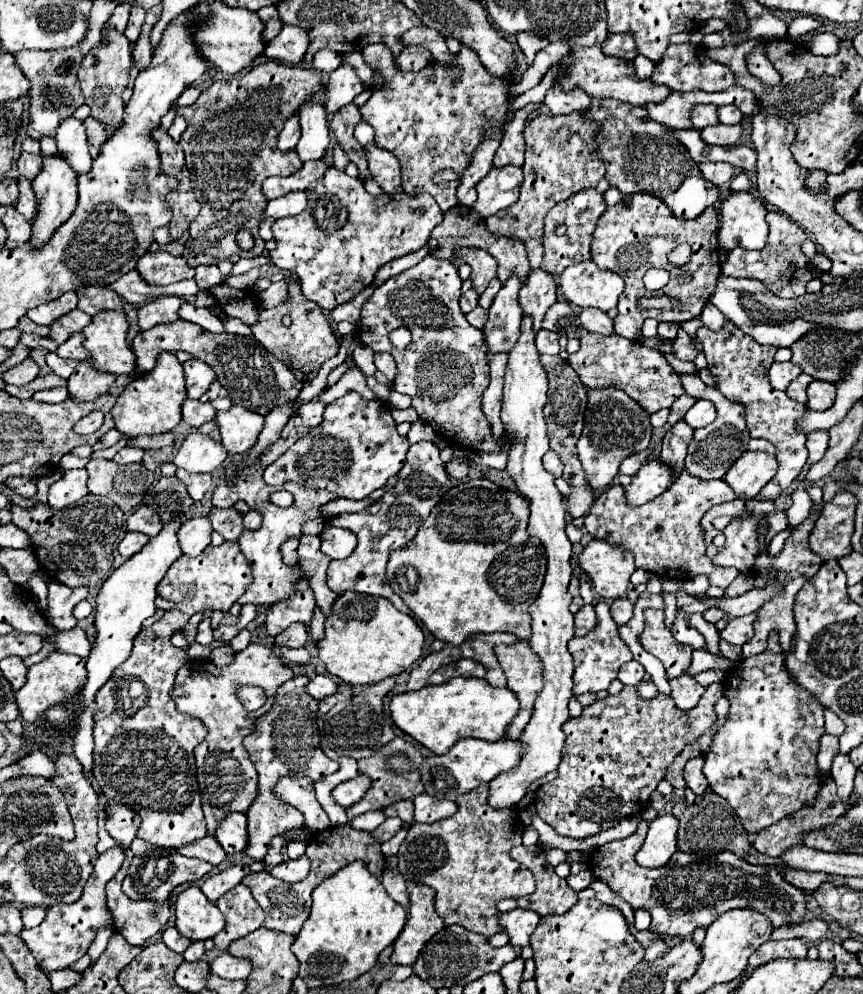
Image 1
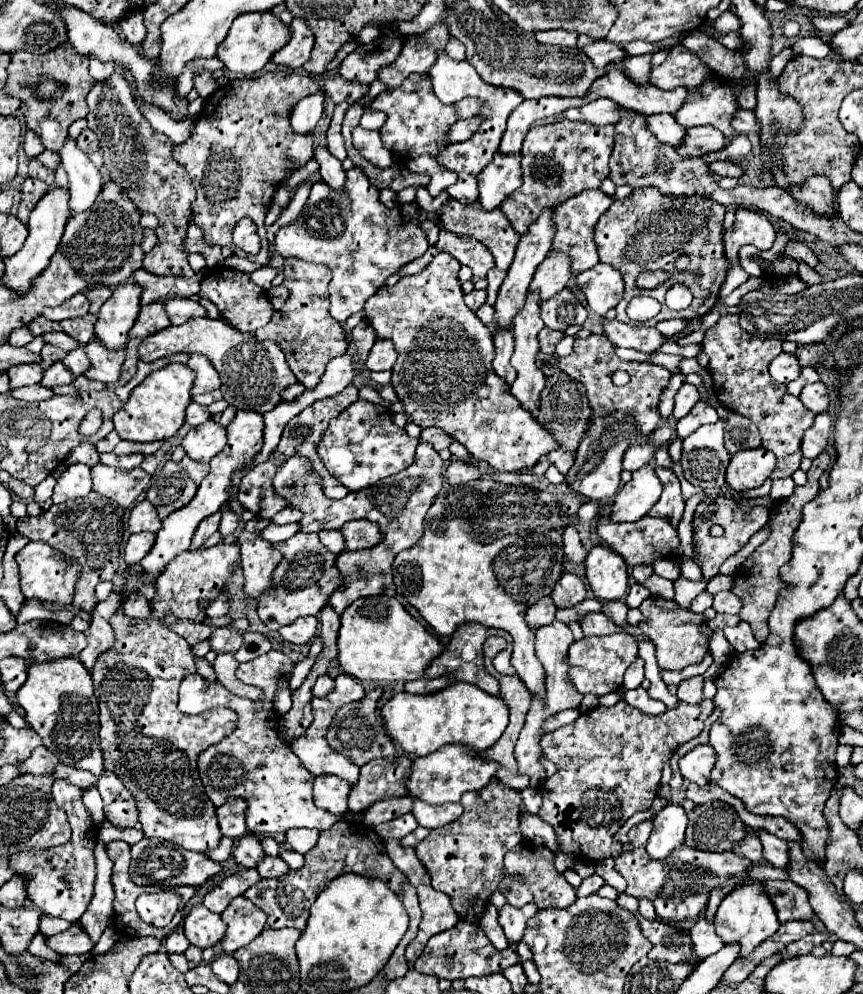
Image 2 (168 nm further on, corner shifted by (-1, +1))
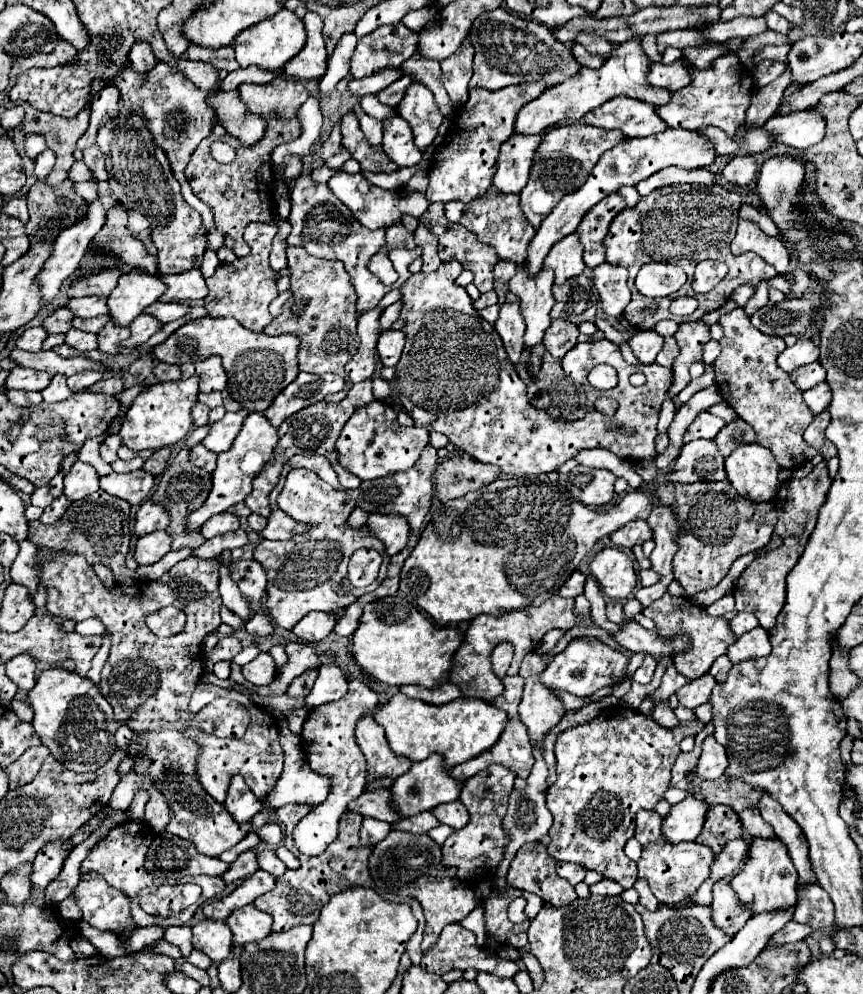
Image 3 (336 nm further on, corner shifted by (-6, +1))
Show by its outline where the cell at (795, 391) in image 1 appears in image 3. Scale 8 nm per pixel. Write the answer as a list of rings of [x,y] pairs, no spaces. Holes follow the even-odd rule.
[[[812,362],[806,366],[798,366],[798,370],[790,374],[790,378],[800,390],[808,390],[826,380],[826,370],[820,366],[820,362]]]

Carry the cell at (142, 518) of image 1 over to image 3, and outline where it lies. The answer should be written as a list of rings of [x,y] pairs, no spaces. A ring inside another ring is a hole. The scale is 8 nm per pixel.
[[[146,500],[138,512],[136,512],[136,526],[134,532],[136,536],[144,536],[156,530],[164,530],[170,524],[170,514],[168,510],[164,510],[164,506],[154,504],[152,500]]]

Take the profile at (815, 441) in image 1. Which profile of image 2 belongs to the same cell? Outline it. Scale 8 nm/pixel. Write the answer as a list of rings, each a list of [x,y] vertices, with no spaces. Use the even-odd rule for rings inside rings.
[[[821,412],[815,416],[815,424],[805,432],[803,442],[801,442],[805,458],[815,460],[821,454],[821,450],[825,450],[831,428],[833,428],[833,420],[831,420],[829,412]]]

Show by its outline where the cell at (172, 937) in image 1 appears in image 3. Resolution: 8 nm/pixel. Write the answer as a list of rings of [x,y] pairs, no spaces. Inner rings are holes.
[[[170,926],[170,928],[166,928],[164,940],[178,946],[184,958],[192,952],[192,930],[190,930],[190,926]]]

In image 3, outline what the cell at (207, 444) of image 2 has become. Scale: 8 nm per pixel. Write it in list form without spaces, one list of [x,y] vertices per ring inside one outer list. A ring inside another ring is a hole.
[[[242,408],[242,410],[238,410],[238,412],[226,412],[226,416],[224,416],[220,422],[212,424],[212,428],[210,428],[208,436],[202,440],[202,444],[204,444],[208,450],[216,452],[216,454],[228,450],[228,448],[232,446],[234,438],[238,436],[238,432],[240,432],[240,428],[242,428],[242,422],[244,422],[244,418],[246,418],[248,414],[250,414],[250,412],[248,412],[246,408]]]

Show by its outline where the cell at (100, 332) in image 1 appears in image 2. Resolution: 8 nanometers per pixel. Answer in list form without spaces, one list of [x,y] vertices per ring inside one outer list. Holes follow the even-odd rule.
[[[133,282],[121,284],[113,296],[97,312],[95,338],[113,352],[119,352],[129,342],[129,330],[139,314],[141,288]]]

